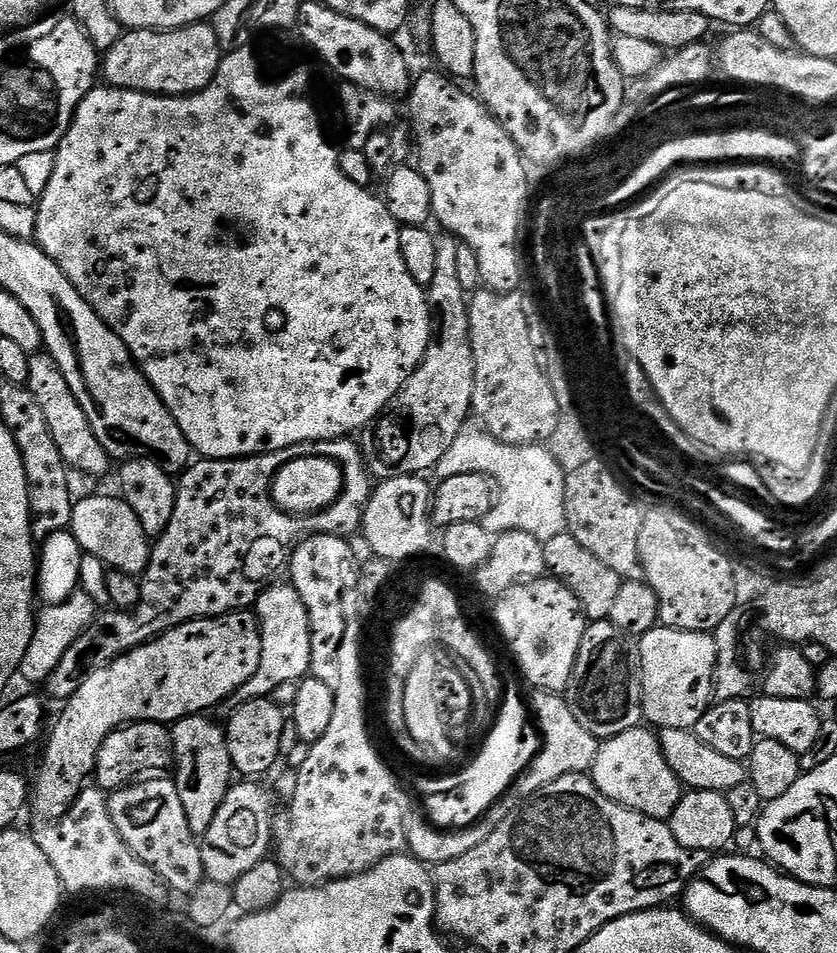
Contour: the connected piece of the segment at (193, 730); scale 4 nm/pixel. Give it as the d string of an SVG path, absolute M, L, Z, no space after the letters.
M207 715L187 716L171 725L172 751L174 753L174 779L178 798L182 798L182 808L186 810L186 820L197 838L203 837L218 814L218 806L226 798L234 783L234 769L230 758L228 733Z

